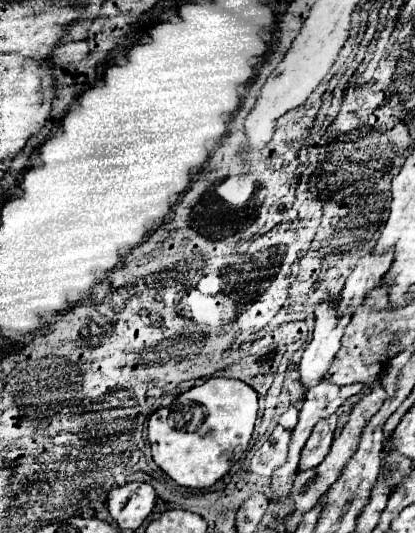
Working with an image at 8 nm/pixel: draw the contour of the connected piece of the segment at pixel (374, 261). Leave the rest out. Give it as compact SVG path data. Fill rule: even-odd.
M387 248L381 254L373 254L367 252L365 256L361 256L361 260L357 262L355 270L351 272L351 276L345 282L345 288L341 292L341 306L339 312L347 312L351 308L357 308L363 298L367 296L367 290L373 290L379 280L383 278L383 274L391 268L393 262L393 250Z

